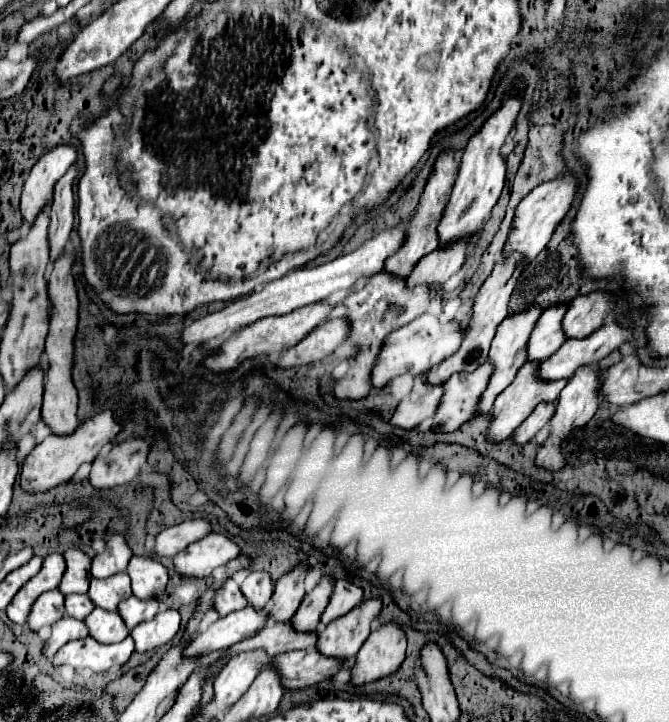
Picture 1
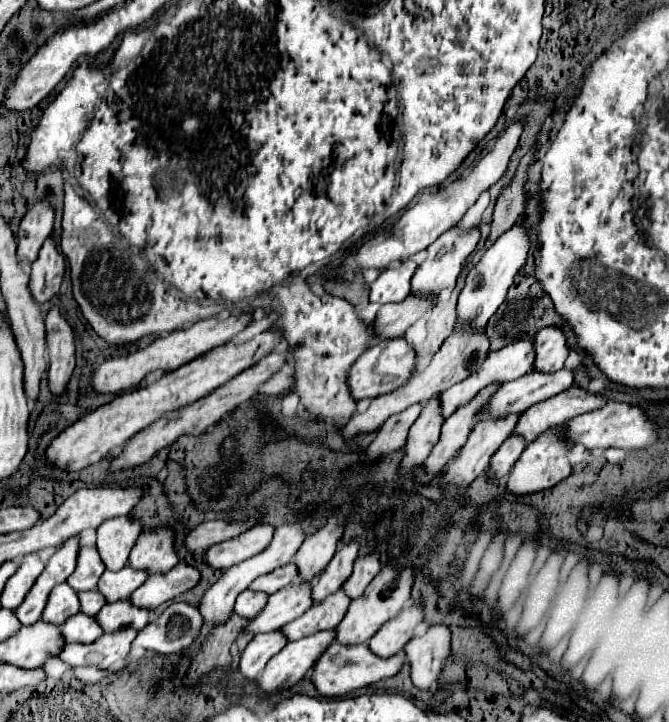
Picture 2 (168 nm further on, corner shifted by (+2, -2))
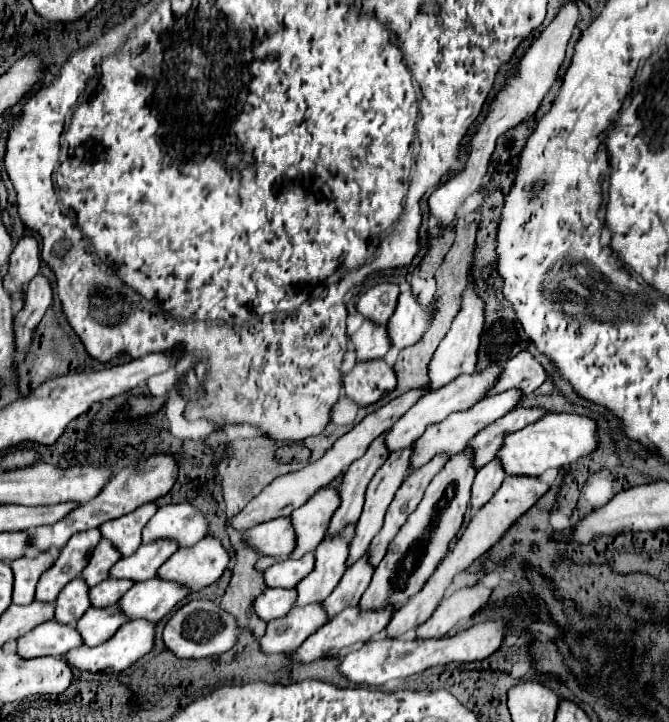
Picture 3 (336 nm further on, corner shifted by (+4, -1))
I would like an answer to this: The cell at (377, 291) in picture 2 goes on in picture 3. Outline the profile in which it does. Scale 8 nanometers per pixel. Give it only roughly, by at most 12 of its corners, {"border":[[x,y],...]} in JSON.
{"border":[[379,283],[367,289],[357,311],[387,323],[395,311],[399,287]]}

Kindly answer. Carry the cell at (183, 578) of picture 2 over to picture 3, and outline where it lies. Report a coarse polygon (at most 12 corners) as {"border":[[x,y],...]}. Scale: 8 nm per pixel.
{"border":[[213,537],[179,549],[157,571],[199,591],[229,563]]}

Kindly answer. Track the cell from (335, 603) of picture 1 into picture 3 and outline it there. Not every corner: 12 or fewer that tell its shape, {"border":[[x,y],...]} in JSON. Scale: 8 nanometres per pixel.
{"border":[[435,455],[413,469],[387,509],[381,531],[369,545],[377,567],[405,519],[423,499],[427,485],[447,463]]}

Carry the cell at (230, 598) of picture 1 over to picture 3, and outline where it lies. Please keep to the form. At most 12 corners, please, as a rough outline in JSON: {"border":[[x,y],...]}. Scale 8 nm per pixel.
{"border":[[265,589],[253,599],[263,621],[277,619],[293,607],[293,589]]}

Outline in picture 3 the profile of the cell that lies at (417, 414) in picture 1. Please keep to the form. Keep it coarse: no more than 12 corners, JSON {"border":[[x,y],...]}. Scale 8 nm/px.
{"border":[[387,433],[351,463],[325,539],[355,525],[371,477],[387,461]]}

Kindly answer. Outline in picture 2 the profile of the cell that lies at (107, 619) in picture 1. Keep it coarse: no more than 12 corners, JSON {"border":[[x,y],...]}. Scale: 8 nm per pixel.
{"border":[[131,600],[105,604],[95,618],[105,632],[143,630],[151,610]]}

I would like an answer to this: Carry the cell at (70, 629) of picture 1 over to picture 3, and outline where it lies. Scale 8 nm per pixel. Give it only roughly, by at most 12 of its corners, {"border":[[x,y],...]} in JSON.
{"border":[[113,605],[89,607],[75,629],[89,647],[105,643],[127,619]]}

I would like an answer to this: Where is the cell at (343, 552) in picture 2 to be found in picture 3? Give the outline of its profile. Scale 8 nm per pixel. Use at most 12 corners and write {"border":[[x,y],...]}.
{"border":[[413,445],[393,451],[371,479],[349,543],[347,567],[367,553],[395,491]]}

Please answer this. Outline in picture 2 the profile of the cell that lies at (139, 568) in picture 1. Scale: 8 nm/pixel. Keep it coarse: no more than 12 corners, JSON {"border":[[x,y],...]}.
{"border":[[173,526],[143,530],[133,568],[167,572],[177,562]]}

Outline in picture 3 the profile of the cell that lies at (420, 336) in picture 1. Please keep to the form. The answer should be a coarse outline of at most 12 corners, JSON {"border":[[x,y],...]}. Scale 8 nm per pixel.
{"border":[[385,359],[359,361],[343,377],[357,405],[371,405],[397,383]]}

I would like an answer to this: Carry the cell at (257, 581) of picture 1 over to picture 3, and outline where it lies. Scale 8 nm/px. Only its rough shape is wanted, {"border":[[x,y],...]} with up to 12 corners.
{"border":[[313,553],[275,563],[263,573],[267,587],[293,589],[313,569]]}

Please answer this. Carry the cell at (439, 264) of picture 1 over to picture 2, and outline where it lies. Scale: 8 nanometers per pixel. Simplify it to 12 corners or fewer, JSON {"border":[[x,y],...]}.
{"border":[[407,296],[377,310],[377,338],[399,338],[435,298]]}

